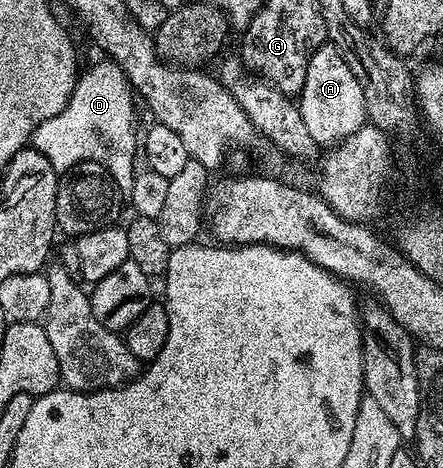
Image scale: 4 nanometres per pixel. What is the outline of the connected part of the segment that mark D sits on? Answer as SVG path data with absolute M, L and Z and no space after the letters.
M107 57L101 60L77 78L75 89L62 113L55 114L54 117L48 118L42 125L36 127L30 141L36 150L51 161L57 174L60 175L67 174L78 164L86 161L94 160L103 163L108 172L114 176L121 196L128 197L137 176L138 166L136 167L135 163L136 159L138 163L140 149L138 133L136 135L134 131L134 105L132 103L134 93L123 69Z

